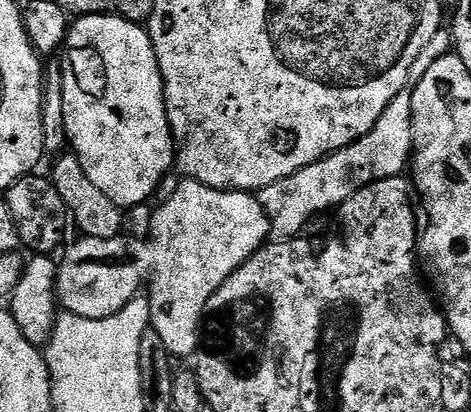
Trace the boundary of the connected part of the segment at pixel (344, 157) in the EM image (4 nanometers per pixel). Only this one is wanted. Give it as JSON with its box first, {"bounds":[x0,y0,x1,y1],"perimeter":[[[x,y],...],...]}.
{"bounds":[288,90,413,233],"perimeter":[[[405,90],[392,100],[386,111],[375,123],[367,135],[363,135],[346,149],[330,153],[322,161],[316,161],[311,167],[303,167],[288,180],[293,185],[293,229],[301,233],[305,224],[316,213],[336,210],[355,190],[374,180],[385,177],[399,177],[406,172],[413,156],[413,112],[411,112],[412,92]]]}

